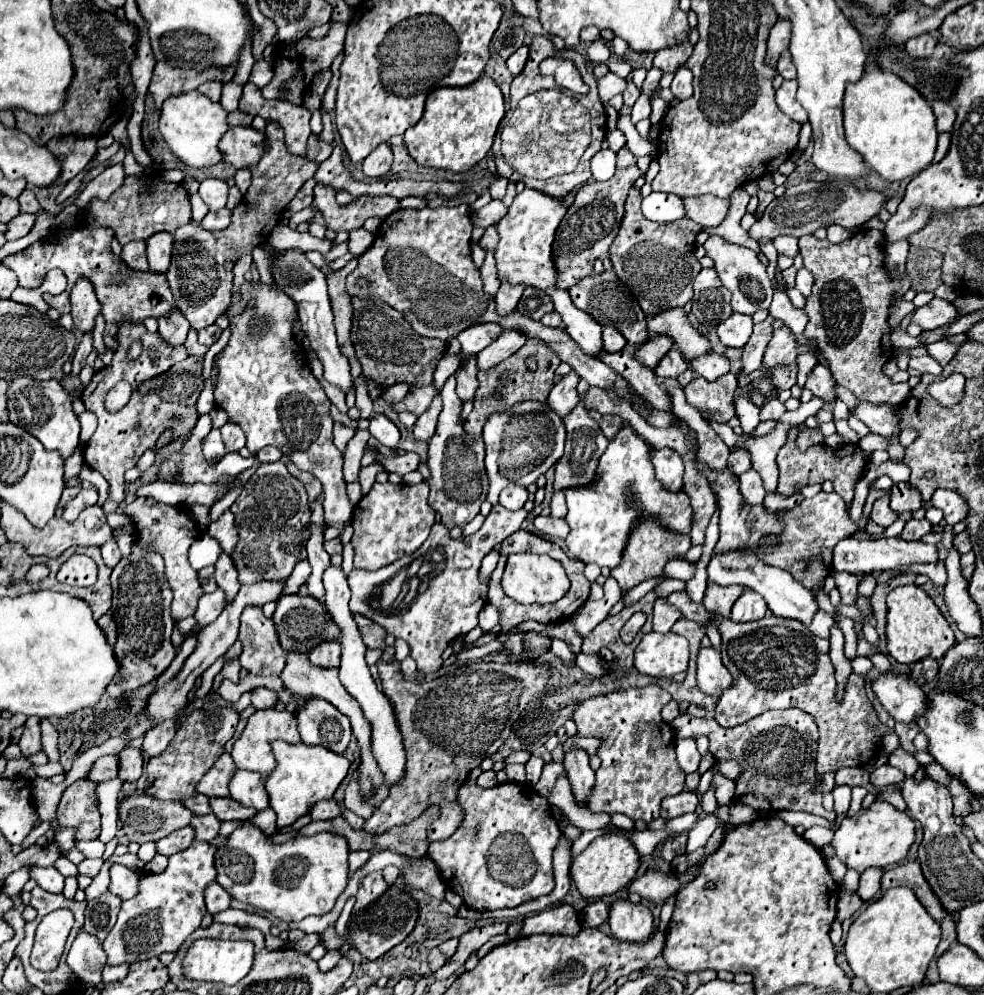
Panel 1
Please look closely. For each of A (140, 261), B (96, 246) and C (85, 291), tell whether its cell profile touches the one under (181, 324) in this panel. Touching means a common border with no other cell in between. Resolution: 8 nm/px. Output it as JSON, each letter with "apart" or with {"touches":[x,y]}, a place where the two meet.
{"A":"apart","B":{"touches":[167,314]},"C":"apart"}

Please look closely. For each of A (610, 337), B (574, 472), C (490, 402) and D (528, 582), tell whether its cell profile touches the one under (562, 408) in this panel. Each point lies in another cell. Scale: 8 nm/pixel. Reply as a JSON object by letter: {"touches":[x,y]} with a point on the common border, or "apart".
{"A":"apart","B":{"touches":[570,411]},"C":{"touches":[549,392]},"D":"apart"}

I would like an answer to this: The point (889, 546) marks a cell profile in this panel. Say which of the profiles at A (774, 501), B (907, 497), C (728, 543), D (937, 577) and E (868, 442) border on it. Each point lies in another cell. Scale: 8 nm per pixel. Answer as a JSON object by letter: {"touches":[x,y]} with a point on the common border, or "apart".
{"A":"apart","B":"apart","C":{"touches":[835,547]},"D":{"touches":[915,564]},"E":"apart"}

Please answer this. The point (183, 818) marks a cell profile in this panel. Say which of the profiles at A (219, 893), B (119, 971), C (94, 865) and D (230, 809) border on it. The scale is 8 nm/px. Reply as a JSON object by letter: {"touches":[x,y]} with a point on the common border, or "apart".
{"A":"apart","B":"apart","C":"apart","D":"apart"}

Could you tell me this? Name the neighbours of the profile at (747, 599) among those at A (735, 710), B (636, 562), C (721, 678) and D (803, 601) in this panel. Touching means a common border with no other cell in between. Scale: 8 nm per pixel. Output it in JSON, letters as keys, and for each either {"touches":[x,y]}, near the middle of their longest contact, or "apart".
{"A":{"touches":[750,621]},"B":"apart","C":"apart","D":{"touches":[762,598]}}

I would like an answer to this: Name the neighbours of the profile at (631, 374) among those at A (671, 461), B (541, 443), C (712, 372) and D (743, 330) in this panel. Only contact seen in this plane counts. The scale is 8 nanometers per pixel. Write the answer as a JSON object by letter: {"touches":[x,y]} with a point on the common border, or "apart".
{"A":"apart","B":"apart","C":"apart","D":"apart"}

